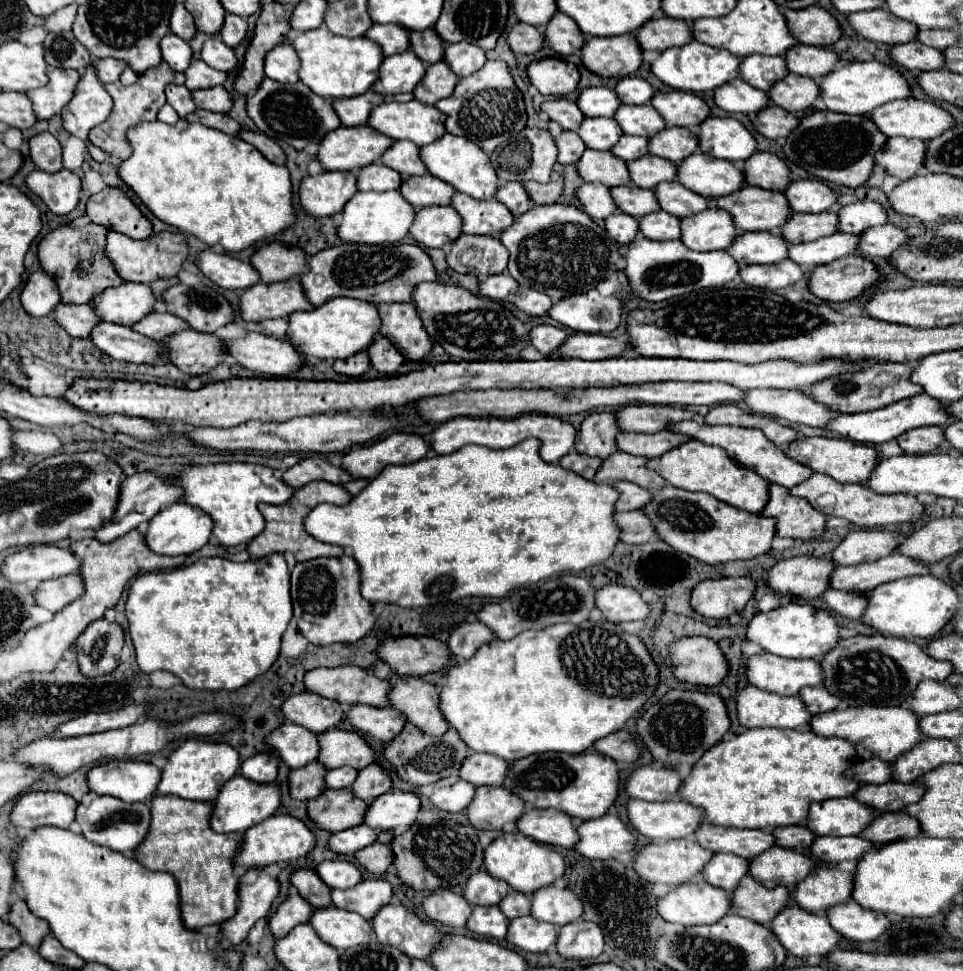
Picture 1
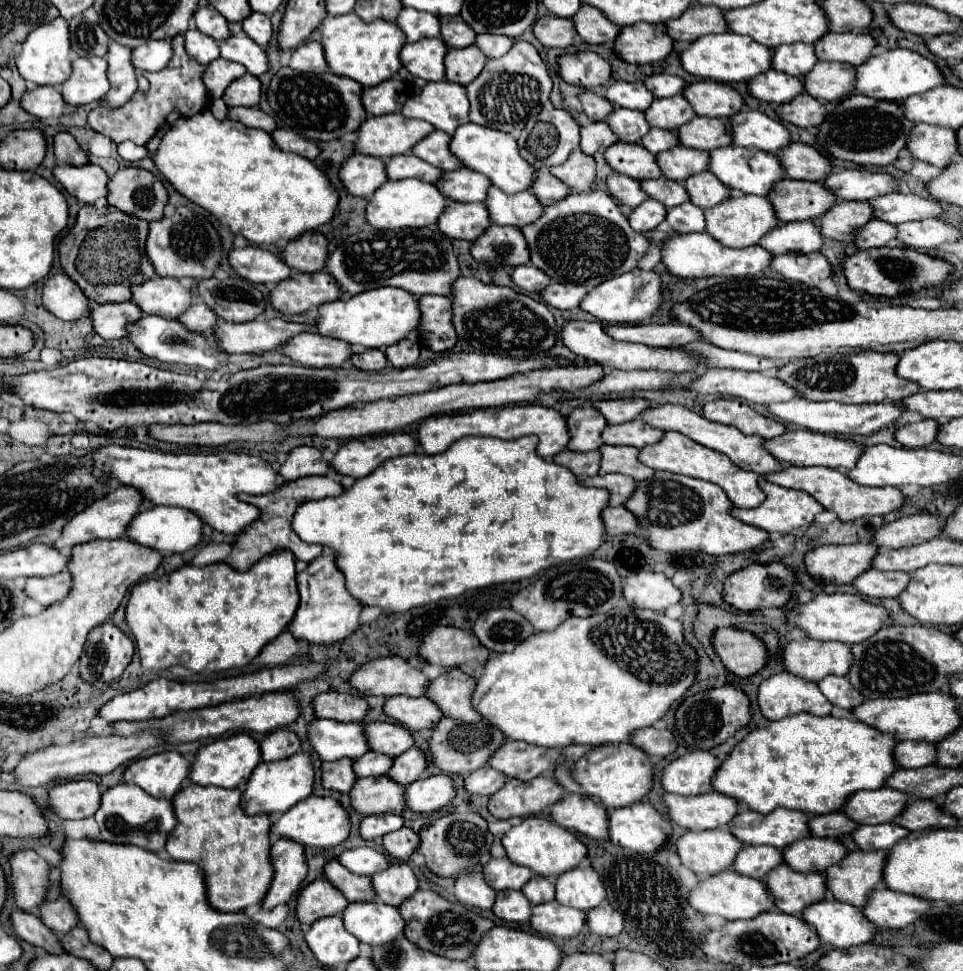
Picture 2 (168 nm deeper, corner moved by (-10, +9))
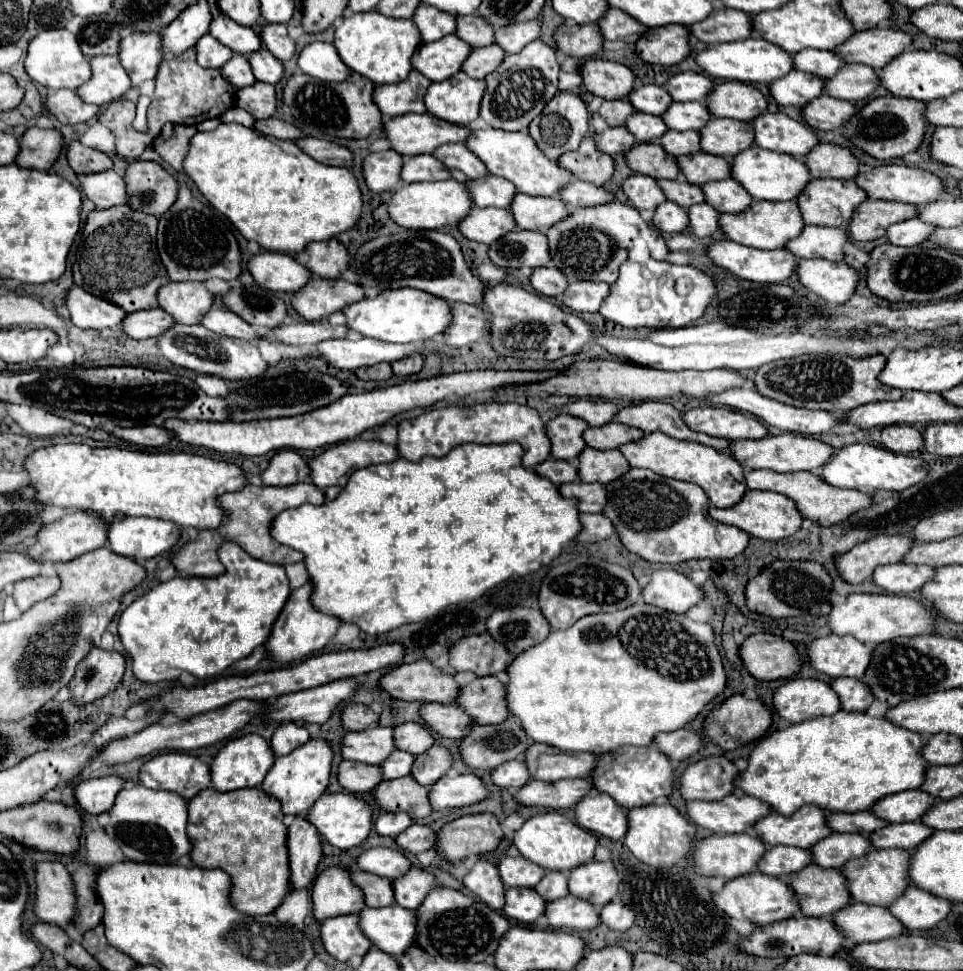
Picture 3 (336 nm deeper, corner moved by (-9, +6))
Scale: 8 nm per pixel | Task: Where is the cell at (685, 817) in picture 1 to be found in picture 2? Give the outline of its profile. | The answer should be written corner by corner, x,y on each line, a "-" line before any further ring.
717,791
695,797
667,793
663,801
669,809
671,821
691,831
705,831
729,825
739,813
739,803

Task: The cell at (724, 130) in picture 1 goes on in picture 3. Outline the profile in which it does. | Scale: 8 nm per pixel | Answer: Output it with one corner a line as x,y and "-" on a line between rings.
764,112
752,120
754,144
758,148
784,152
794,158
804,158
812,146
818,144
818,136
810,126
788,118
786,114

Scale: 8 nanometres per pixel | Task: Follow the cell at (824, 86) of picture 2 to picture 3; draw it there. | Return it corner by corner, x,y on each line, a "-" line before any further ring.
844,64
834,78
826,80
826,94
838,100
866,100
878,88
878,76
864,64

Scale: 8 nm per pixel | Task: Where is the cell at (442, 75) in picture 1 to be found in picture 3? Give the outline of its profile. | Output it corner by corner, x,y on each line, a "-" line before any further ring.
486,46
486,48
474,48
470,56
466,58
466,64
462,64
462,72
468,74
470,78
484,80
486,74
494,72
494,68
502,62
504,52
500,46

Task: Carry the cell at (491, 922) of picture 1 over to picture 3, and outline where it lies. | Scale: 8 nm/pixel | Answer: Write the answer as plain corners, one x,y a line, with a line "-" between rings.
508,888
502,912
506,918
532,924
544,914
544,908
546,902
532,888

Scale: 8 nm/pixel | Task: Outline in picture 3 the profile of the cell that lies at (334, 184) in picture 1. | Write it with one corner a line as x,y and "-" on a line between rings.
394,150
368,154
368,158
362,164
366,186
372,192
394,190
400,182
400,168
402,168
402,156

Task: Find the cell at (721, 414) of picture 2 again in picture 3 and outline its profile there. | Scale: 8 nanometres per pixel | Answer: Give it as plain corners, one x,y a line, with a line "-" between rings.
698,406
682,414
682,420
696,432
704,432
708,436
728,438
728,440
744,440
744,438
766,438
766,426
742,412
724,408
724,406

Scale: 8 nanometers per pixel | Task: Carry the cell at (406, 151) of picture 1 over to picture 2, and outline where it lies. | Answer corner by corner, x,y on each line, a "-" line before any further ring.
433,131
431,135
427,135
421,143
417,143
413,147
413,155
421,157
423,161
427,161
443,171
461,169
463,163
459,157
455,157
449,151
449,143
451,143
451,135
447,135
445,131

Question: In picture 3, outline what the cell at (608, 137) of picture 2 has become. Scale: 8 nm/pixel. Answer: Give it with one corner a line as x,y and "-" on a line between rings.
608,128
604,132
596,132
594,136
594,144
598,146
598,150
602,150
604,154
618,154
618,152
626,152
634,146
634,136
624,128

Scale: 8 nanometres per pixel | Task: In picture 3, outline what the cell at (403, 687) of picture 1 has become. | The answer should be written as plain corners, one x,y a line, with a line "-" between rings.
484,676
460,686
454,704
460,706
476,724
498,724
508,716
504,696
504,684
494,676

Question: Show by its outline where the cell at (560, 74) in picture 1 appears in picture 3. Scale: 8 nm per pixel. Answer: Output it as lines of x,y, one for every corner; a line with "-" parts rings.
588,60
580,68
580,76
586,90
604,100
624,98
634,84
634,74
630,68
608,60

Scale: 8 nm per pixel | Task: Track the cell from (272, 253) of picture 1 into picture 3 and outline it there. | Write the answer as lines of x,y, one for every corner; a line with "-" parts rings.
336,238
332,242
310,242
304,252
308,254
306,268
312,276
338,278
338,274
348,268
348,252

